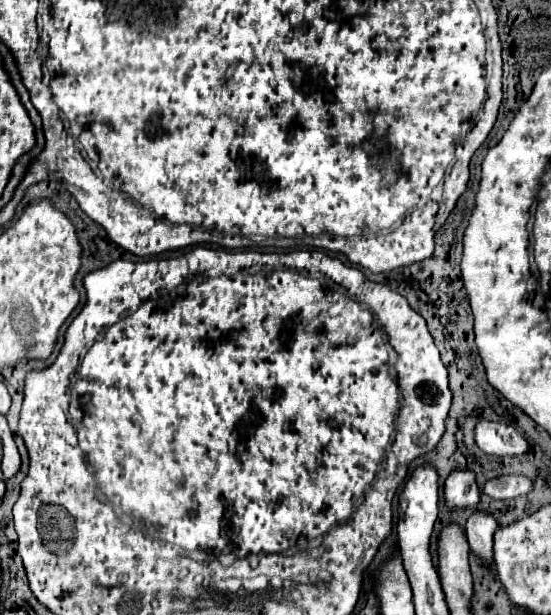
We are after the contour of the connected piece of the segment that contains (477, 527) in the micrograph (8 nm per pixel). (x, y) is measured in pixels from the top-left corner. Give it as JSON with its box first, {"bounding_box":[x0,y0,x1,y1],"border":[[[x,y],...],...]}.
{"bounding_box":[465,509,499,565],"border":[[[475,509],[465,523],[465,533],[471,545],[471,551],[477,553],[485,565],[493,563],[493,535],[497,527],[499,525],[493,513],[481,511],[481,509]]]}

